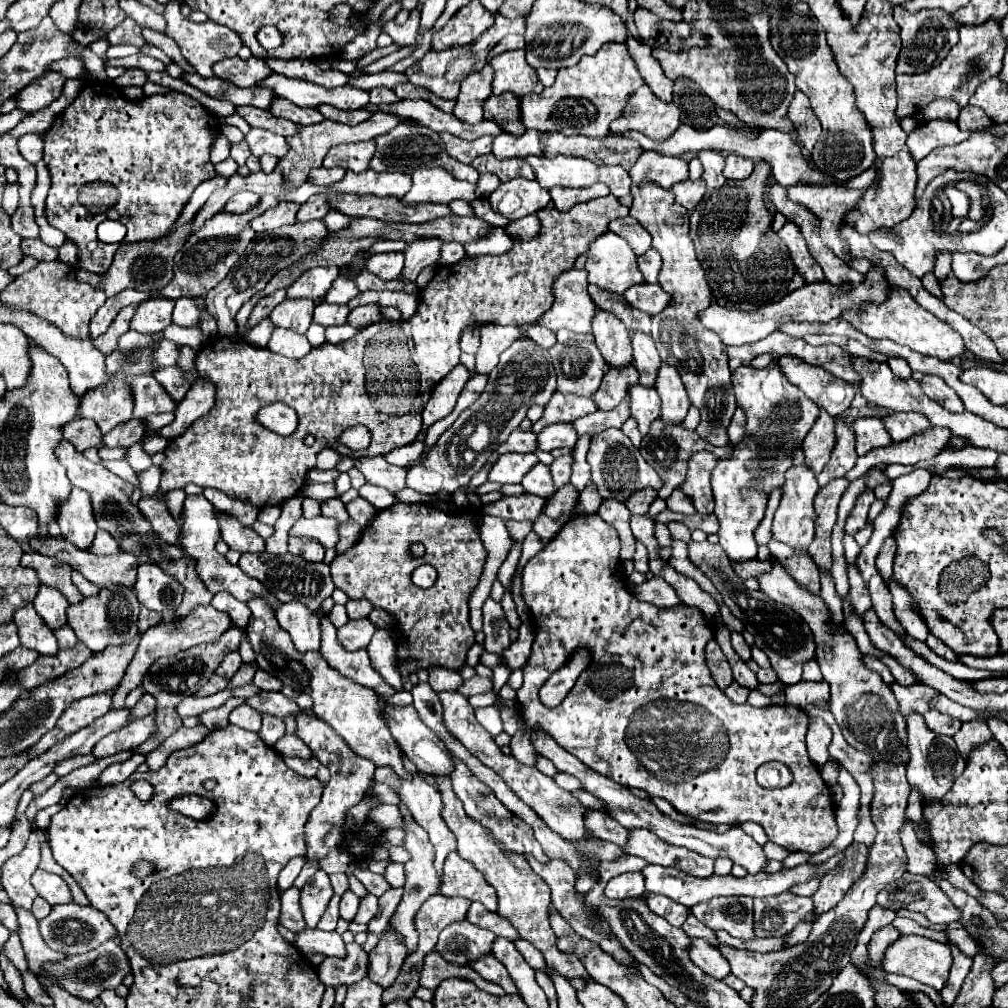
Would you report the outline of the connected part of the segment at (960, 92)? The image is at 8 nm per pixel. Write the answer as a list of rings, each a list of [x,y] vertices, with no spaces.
[[[989,19],[981,25],[961,25],[959,43],[949,51],[947,59],[937,67],[919,75],[897,75],[897,115],[905,117],[905,109],[923,109],[939,97],[953,97],[961,107],[967,105],[973,91],[987,79],[1001,71],[1003,55],[1007,49],[1007,39],[1001,31],[1001,21]]]

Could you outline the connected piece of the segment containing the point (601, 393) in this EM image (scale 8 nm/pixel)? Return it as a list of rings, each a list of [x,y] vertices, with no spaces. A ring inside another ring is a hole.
[[[625,365],[619,369],[609,367],[597,393],[593,395],[597,407],[605,409],[605,411],[617,407],[627,395],[627,385],[637,383],[637,379],[639,379],[639,375],[637,375],[637,369],[633,365]]]

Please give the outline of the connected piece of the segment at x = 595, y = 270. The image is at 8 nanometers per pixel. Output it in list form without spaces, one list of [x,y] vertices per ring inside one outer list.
[[[611,231],[589,243],[585,271],[589,273],[589,283],[617,295],[643,281],[637,255],[623,237]]]

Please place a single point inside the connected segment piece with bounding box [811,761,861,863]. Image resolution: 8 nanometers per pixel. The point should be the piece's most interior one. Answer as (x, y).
(847, 810)

